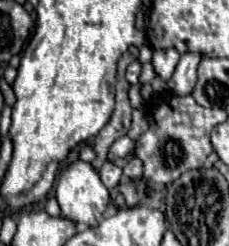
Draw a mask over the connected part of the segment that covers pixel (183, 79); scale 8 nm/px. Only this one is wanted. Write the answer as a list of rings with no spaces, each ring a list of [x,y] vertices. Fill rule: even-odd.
[[[200,52],[182,54],[174,76],[168,81],[168,91],[174,94],[190,94],[198,80],[198,62],[204,58]]]

